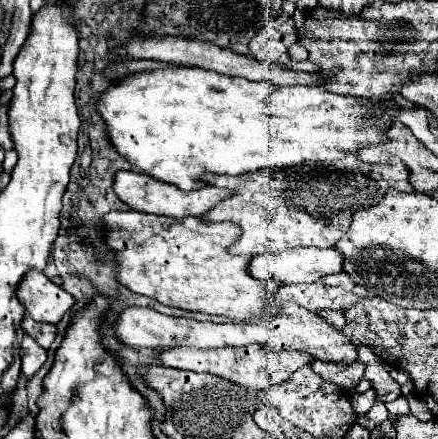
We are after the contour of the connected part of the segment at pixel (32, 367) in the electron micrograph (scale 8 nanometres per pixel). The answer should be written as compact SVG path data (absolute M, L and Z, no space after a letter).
M24 335L22 347L20 347L20 359L22 359L22 373L26 377L32 377L36 373L36 369L42 367L42 363L46 361L46 349L42 349L30 335Z

